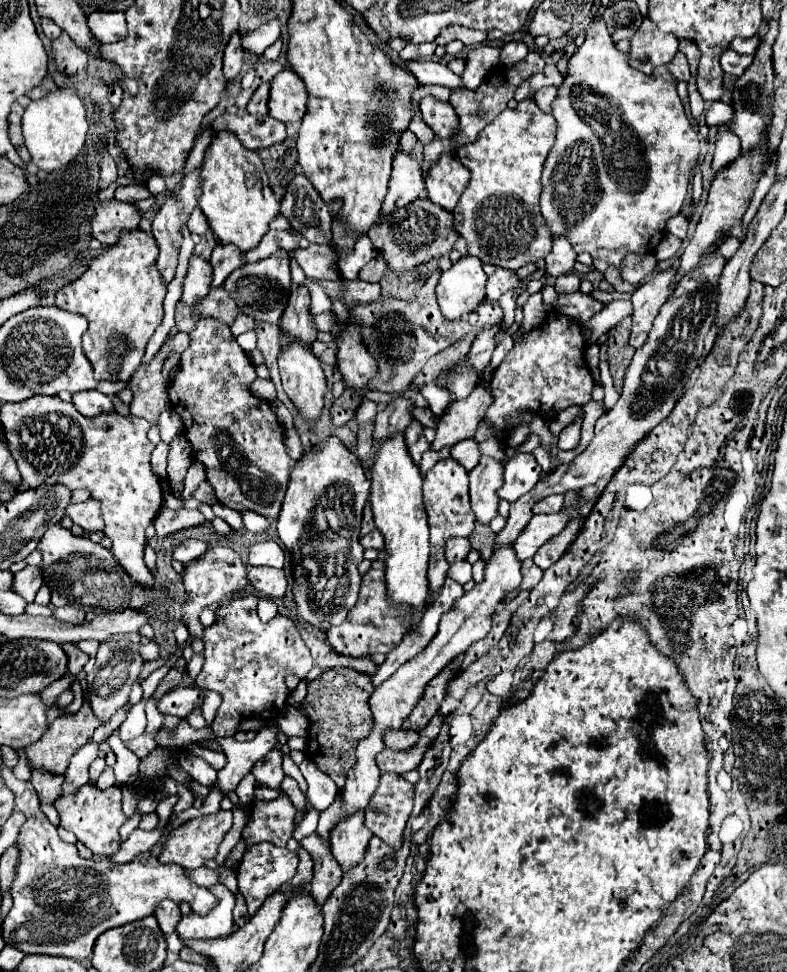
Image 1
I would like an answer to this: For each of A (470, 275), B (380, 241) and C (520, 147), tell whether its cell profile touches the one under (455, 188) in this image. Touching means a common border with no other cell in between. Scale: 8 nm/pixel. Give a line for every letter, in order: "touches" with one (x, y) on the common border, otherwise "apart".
A: apart
B: touches (440, 205)
C: touches (468, 182)

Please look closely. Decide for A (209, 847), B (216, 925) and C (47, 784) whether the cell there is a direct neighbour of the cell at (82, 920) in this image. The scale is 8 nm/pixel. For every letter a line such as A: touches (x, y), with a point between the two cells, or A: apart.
A: touches (171, 862)
B: touches (213, 909)
C: touches (36, 792)

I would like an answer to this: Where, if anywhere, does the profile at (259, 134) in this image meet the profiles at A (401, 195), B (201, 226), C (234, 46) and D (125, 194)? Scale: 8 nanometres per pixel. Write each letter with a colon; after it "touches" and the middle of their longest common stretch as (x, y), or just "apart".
A: apart
B: apart
C: apart
D: apart

